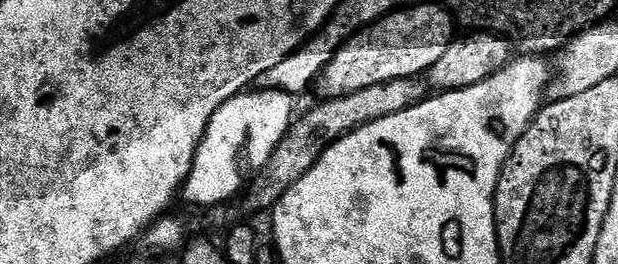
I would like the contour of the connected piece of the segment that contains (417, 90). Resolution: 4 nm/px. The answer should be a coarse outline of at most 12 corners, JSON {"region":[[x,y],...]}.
{"region":[[410,76],[320,99],[246,189],[266,213],[347,132],[409,110],[428,92]]}

